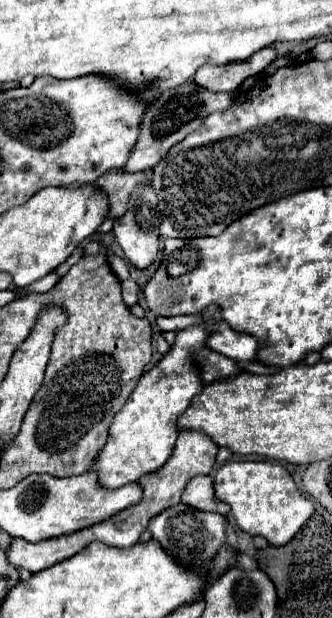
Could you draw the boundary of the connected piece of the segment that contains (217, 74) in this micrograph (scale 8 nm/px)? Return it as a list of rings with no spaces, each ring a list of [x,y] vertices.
[[[269,45],[267,49],[261,49],[259,53],[253,53],[247,61],[233,61],[227,65],[203,65],[197,69],[193,81],[199,87],[213,89],[213,91],[235,91],[247,77],[259,75],[265,71],[273,59],[277,57],[275,45]]]

